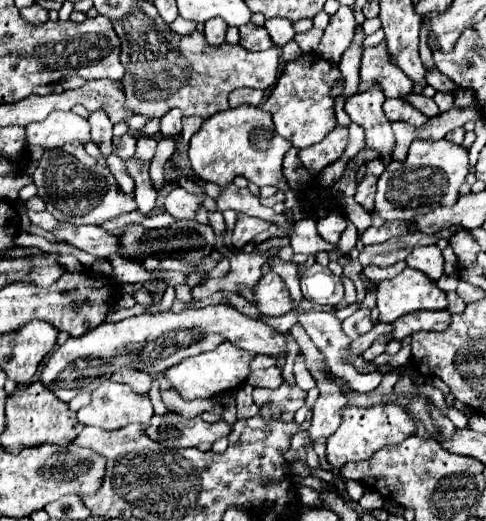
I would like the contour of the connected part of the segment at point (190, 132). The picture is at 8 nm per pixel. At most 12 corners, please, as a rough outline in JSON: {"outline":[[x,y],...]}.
{"outline":[[197,116],[184,117],[181,137],[189,143],[199,130],[203,119]]}

